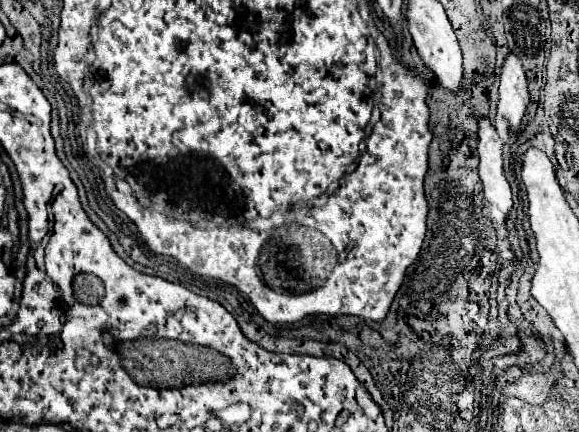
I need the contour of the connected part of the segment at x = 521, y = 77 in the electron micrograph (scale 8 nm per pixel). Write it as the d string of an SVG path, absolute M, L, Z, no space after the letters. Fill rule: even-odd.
M511 53L501 69L501 85L499 85L499 103L497 103L497 115L501 115L511 131L517 131L527 105L531 103L529 91L527 91L527 79L525 71L521 67L521 61Z

